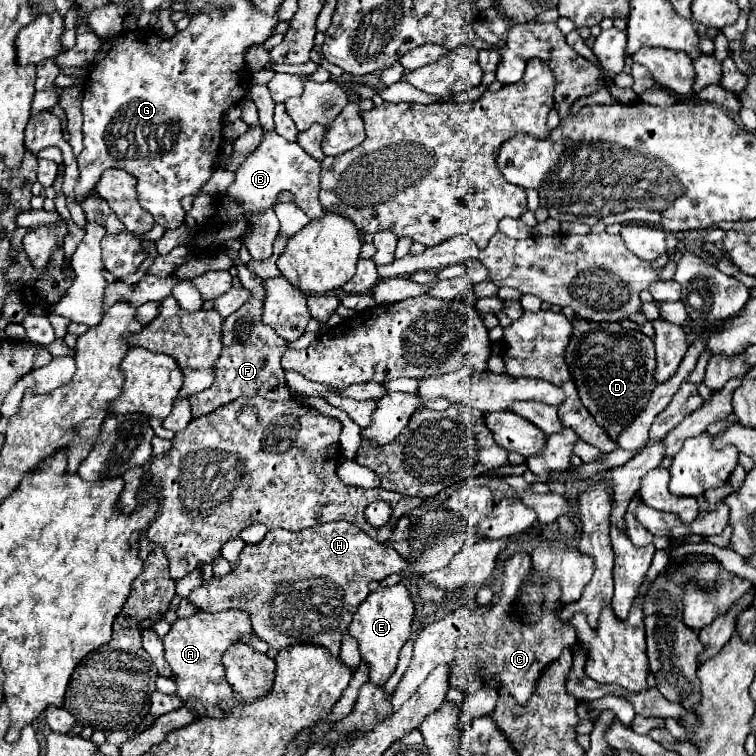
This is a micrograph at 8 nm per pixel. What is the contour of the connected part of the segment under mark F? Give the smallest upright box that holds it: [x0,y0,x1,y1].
[189,240,295,418]

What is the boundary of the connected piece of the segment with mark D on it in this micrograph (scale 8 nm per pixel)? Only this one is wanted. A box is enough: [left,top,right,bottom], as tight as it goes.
[565,316,657,440]

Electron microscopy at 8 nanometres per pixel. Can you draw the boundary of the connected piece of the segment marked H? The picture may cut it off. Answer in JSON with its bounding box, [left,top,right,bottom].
[189,522,407,652]

